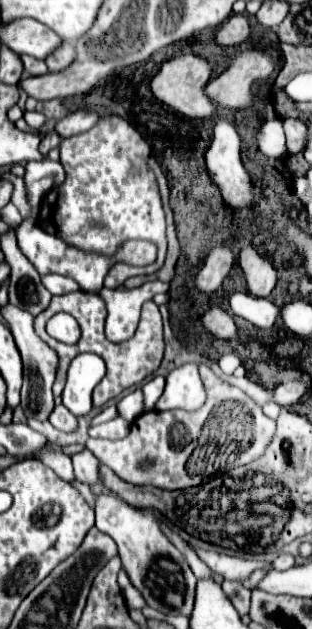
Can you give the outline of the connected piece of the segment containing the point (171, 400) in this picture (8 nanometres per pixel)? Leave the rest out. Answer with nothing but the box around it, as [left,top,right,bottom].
[156,363,204,409]

